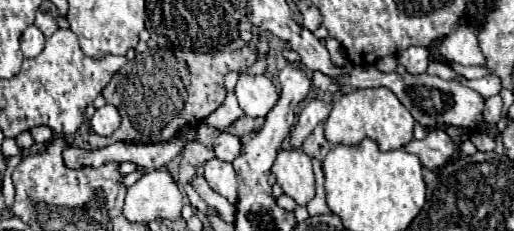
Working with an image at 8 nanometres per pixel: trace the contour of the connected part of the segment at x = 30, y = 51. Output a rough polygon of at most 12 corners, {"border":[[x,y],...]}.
{"border":[[29,25],[21,37],[25,58],[37,57],[43,51],[45,37]]}

